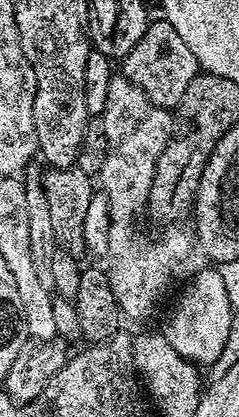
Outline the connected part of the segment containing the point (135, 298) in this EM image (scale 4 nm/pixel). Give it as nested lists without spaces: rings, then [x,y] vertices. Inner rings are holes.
[[[112,76],[109,99],[101,114],[107,136],[107,154],[97,181],[103,184],[100,185],[101,191],[109,203],[109,276],[113,295],[117,295],[119,312],[124,318],[149,316],[162,303],[163,297],[170,298],[180,282],[192,272],[191,252],[196,252],[197,242],[190,228],[171,227],[168,233],[160,237],[150,237],[139,226],[139,220],[145,217],[157,159],[177,133],[171,116],[172,110],[154,105],[149,95],[145,95],[145,91],[141,91],[141,87],[137,87],[129,78]]]

